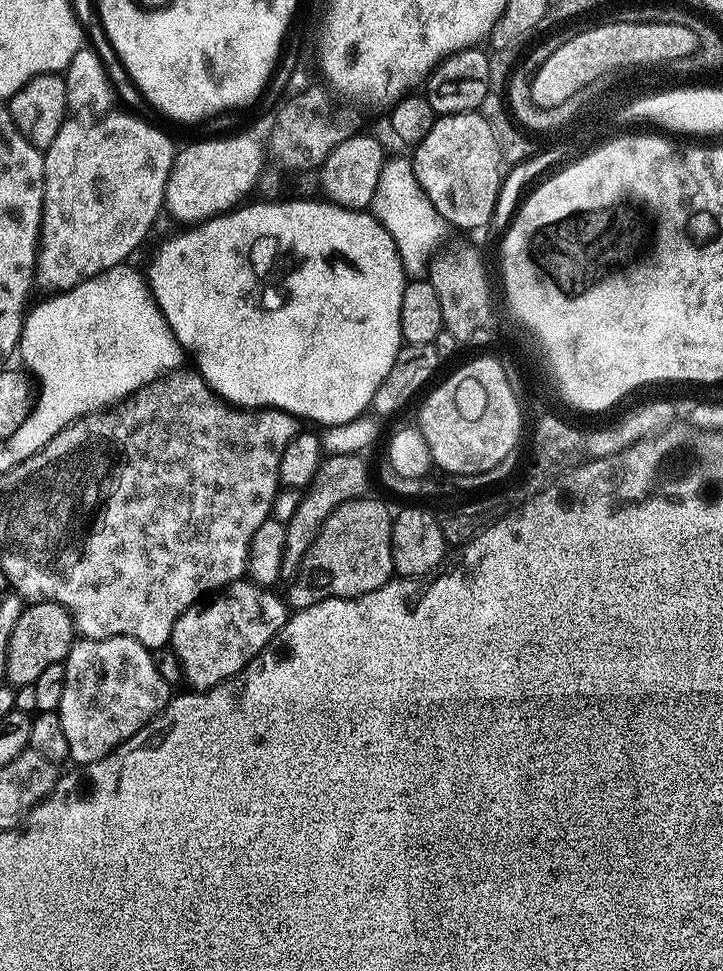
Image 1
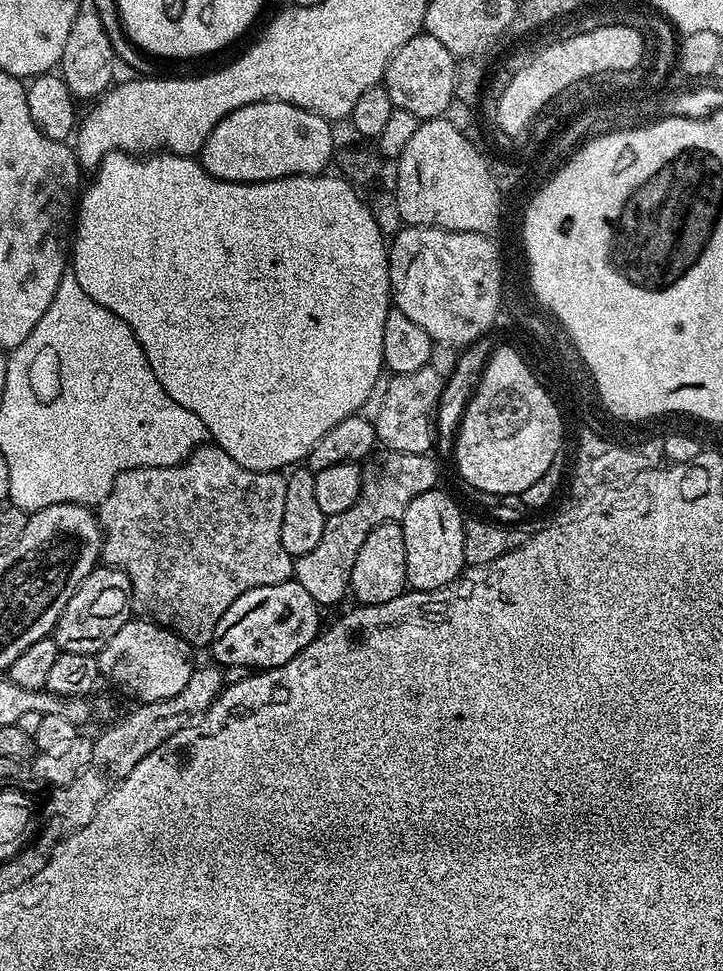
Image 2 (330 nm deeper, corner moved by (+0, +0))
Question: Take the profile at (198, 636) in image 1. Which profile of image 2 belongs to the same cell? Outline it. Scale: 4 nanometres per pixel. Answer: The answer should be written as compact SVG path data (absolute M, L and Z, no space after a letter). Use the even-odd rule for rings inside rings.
M294 578L274 586L258 586L254 590L246 590L246 594L238 597L230 610L222 614L214 630L210 651L217 661L213 661L220 666L229 664L232 668L248 668L244 670L267 670L282 666L290 662L290 658L294 658L314 637L320 635L320 612L321 605L316 604L314 598L310 598L308 591Z

